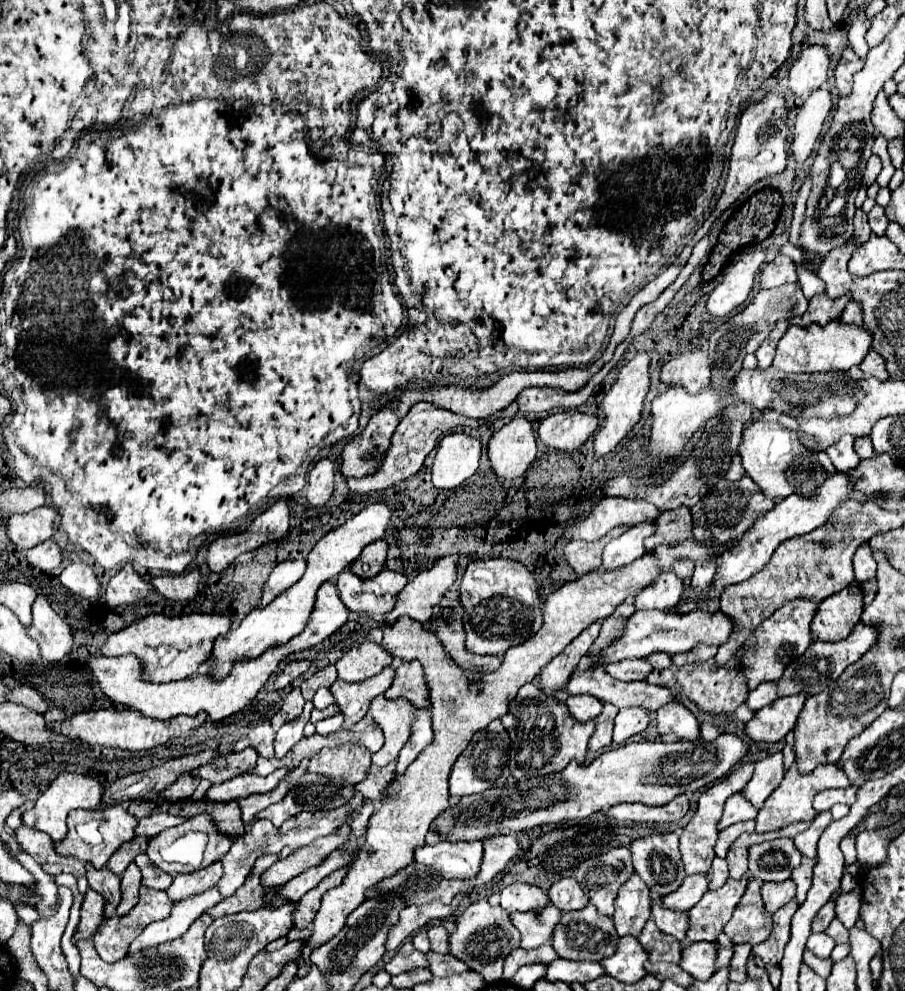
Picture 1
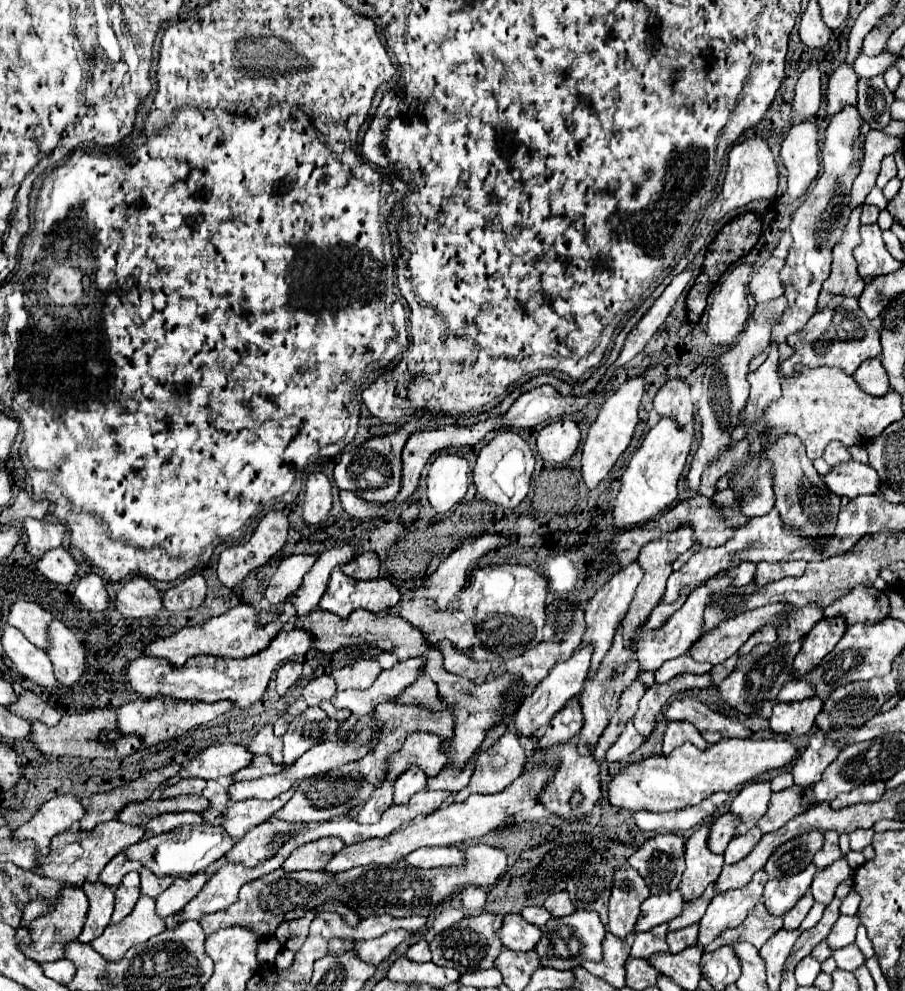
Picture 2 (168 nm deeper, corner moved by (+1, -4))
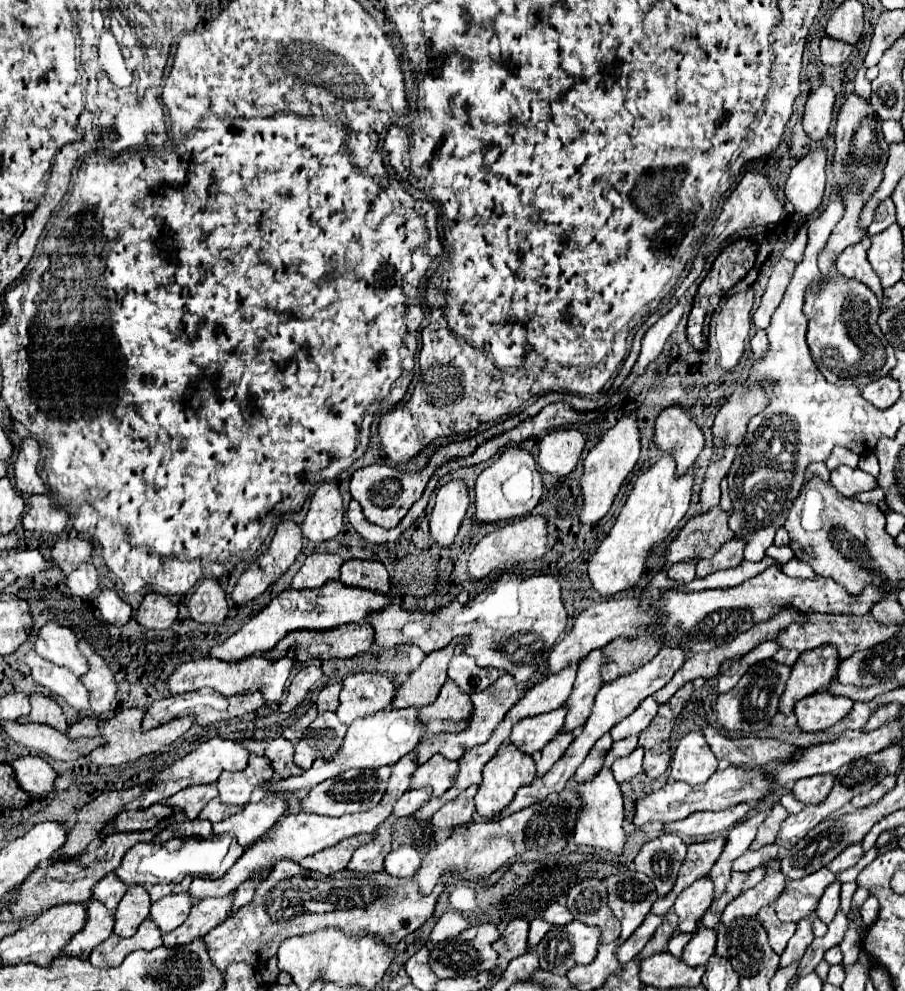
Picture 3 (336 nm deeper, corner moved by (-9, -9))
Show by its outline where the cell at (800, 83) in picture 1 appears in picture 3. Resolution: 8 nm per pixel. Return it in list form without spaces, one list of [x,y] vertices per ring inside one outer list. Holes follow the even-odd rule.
[[[821,85],[815,93],[809,95],[803,115],[803,129],[811,141],[821,141],[827,137],[831,125],[835,93],[829,85]]]

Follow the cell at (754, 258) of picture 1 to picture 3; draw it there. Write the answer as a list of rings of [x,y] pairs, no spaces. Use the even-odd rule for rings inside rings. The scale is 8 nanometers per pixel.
[[[745,291],[729,297],[717,315],[715,335],[719,343],[719,367],[725,371],[733,369],[745,351],[751,329],[751,309],[753,293]]]

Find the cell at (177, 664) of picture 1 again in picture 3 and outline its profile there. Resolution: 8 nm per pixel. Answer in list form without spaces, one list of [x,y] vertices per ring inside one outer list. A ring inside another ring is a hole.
[[[337,579],[317,589],[289,589],[277,595],[259,615],[249,619],[249,623],[245,623],[239,633],[231,635],[221,645],[215,645],[211,649],[211,657],[239,661],[255,653],[263,655],[271,651],[277,645],[277,641],[281,641],[291,631],[297,631],[297,629],[323,631],[323,629],[337,627],[343,623],[359,623],[361,619],[367,617],[367,611],[379,611],[379,607],[385,607],[387,603],[391,603],[391,597],[387,595],[375,595],[375,591],[347,587]]]

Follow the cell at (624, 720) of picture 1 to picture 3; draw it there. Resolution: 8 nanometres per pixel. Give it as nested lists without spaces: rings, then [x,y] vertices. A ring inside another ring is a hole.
[[[637,747],[631,755],[615,759],[615,763],[611,765],[611,771],[613,771],[615,781],[623,783],[623,781],[631,781],[635,775],[639,775],[641,765],[643,765],[643,749]]]

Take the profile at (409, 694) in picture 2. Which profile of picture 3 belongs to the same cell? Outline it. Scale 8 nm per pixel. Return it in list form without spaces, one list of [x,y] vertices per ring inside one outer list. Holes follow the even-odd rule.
[[[451,679],[443,685],[435,703],[421,709],[421,719],[429,733],[459,733],[467,729],[473,703],[467,693],[461,693]]]

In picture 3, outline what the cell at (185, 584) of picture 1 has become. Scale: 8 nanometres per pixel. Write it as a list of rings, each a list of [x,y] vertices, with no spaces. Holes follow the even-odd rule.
[[[205,579],[189,597],[187,609],[193,621],[203,625],[221,625],[227,617],[227,597],[215,579]]]

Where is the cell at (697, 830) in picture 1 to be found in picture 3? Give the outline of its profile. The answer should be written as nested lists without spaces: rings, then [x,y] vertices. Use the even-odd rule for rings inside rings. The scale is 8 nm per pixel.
[[[697,879],[675,901],[673,909],[679,917],[677,933],[691,933],[699,927],[699,919],[705,915],[713,901],[713,883],[709,879]]]

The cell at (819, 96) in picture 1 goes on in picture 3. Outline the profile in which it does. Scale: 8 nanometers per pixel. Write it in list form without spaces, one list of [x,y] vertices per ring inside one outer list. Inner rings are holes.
[[[815,149],[791,169],[785,183],[787,201],[803,217],[811,215],[823,201],[825,193],[825,149]]]

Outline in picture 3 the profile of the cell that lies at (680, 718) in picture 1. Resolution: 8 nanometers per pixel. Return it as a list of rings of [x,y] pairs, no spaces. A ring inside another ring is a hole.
[[[701,731],[687,733],[675,751],[671,763],[671,777],[685,781],[691,787],[705,783],[717,769],[717,759],[707,747],[707,741]]]

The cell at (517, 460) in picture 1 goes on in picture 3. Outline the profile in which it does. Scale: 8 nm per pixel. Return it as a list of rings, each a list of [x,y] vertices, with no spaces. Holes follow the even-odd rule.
[[[511,447],[477,477],[475,513],[471,519],[481,525],[481,523],[509,521],[529,515],[531,509],[535,509],[535,505],[541,501],[541,495],[543,495],[543,483],[533,455],[527,453],[525,449]]]

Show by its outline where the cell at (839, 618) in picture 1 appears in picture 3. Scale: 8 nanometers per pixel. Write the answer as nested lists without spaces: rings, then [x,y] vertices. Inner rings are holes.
[[[819,647],[807,655],[801,655],[791,667],[791,677],[779,699],[779,711],[783,715],[791,715],[799,699],[825,689],[831,683],[831,675],[837,665],[839,659],[835,659],[835,647]]]

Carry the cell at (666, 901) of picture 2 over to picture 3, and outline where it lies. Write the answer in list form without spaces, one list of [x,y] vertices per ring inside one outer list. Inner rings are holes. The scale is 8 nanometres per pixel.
[[[651,913],[645,917],[645,921],[641,923],[641,927],[639,927],[627,941],[623,941],[623,943],[617,947],[615,955],[617,955],[619,963],[627,963],[627,961],[631,961],[633,957],[639,955],[639,951],[643,949],[643,945],[651,939],[651,935],[655,933],[655,929],[659,927],[661,919],[663,919],[663,917],[651,915]]]

